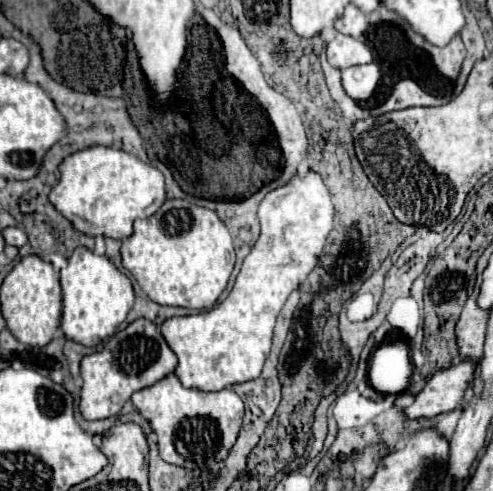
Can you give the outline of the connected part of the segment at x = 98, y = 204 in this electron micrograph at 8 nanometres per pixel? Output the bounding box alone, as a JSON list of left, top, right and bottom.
[49,145,167,239]

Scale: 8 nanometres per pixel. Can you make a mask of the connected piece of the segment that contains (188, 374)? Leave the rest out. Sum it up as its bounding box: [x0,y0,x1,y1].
[161,169,335,391]

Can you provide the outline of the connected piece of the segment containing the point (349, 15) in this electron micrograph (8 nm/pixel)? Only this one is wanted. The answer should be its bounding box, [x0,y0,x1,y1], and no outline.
[335,5,367,37]

